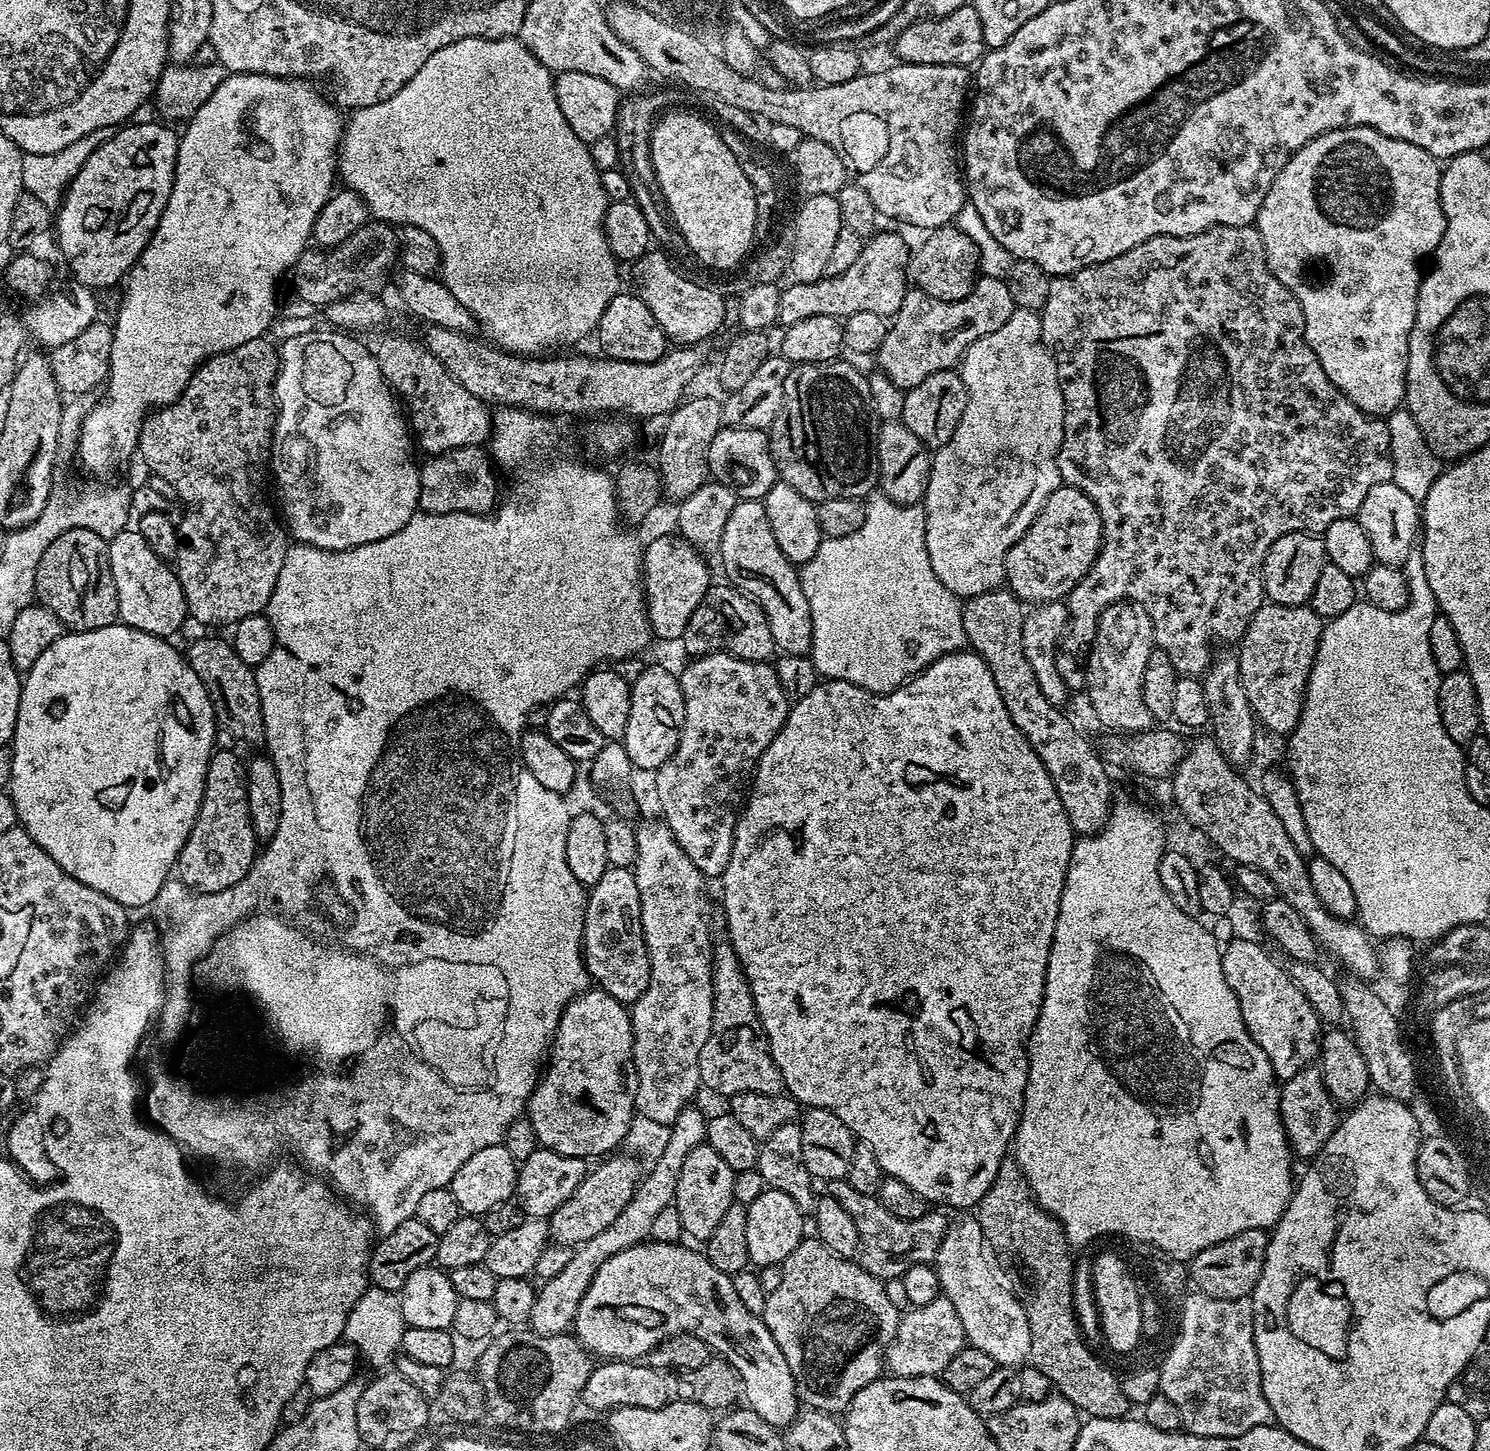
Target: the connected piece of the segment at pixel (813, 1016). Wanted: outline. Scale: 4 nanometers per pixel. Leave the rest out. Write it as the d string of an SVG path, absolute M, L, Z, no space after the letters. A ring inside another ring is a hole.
M959 650L959 651L957 651L957 652L949 652L949 653L948 653L948 654L947 654L947 655L944 655L944 656L939 656L939 657L937 657L937 659L936 659L936 660L935 660L935 661L934 661L934 663L932 663L932 664L929 664L929 665L928 665L928 667L927 667L927 668L925 668L925 669L924 669L924 671L923 671L923 672L921 672L921 673L919 673L919 674L917 674L917 675L915 675L915 676L913 676L913 677L912 677L912 679L911 679L911 680L909 680L909 681L907 681L907 683L905 683L905 684L904 684L904 685L903 685L903 686L901 686L901 687L899 687L899 688L895 688L895 690L893 690L893 692L881 692L881 693L879 693L879 694L877 694L877 693L874 693L874 692L867 692L867 691L866 691L866 689L864 689L864 688L859 688L859 687L858 687L858 686L854 686L854 685L853 685L853 684L851 684L851 683L850 683L850 682L846 682L846 681L845 681L845 680L829 680L829 679L825 679L825 680L824 680L824 681L823 681L823 682L820 682L820 683L817 683L817 684L816 684L816 685L815 685L815 686L814 686L814 687L812 687L812 689L811 689L811 690L810 690L810 692L809 692L809 693L806 693L806 695L805 695L805 696L801 696L801 697L799 697L799 699L797 699L797 700L796 700L796 701L795 701L795 703L793 703L793 704L792 704L792 705L791 705L791 707L789 707L789 709L788 709L788 717L787 717L787 718L786 718L786 722L785 722L785 723L784 723L784 725L783 725L783 726L782 726L782 730L781 730L781 731L780 731L780 732L779 732L779 733L778 733L778 734L777 734L777 736L775 736L775 737L774 737L774 738L773 738L773 739L772 739L772 741L771 741L771 742L770 742L770 746L769 746L769 747L768 747L768 748L767 748L767 750L766 750L766 751L765 751L765 752L763 752L763 754L761 754L761 756L760 756L760 763L759 763L759 764L757 764L757 765L756 765L756 767L755 767L755 769L754 769L754 779L753 779L753 780L752 780L752 781L751 781L751 784L750 784L750 792L751 792L751 788L752 788L752 797L750 797L750 798L749 798L749 800L748 800L748 805L746 805L746 806L745 806L745 808L744 808L744 813L743 813L743 812L742 812L742 811L741 811L741 812L740 812L740 813L739 813L739 816L738 816L738 819L737 819L737 822L736 822L736 833L735 833L735 834L734 834L734 844L733 844L733 846L732 846L732 853L731 853L731 854L730 854L730 862L726 862L726 870L725 870L725 871L724 871L724 875L723 875L723 877L722 877L722 883L724 883L724 920L725 920L725 922L726 922L726 923L728 923L728 932L726 932L726 936L727 936L727 939L729 939L729 940L731 940L731 942L732 942L732 948L733 948L733 950L735 950L735 952L736 952L736 953L737 953L737 954L738 954L738 958L739 958L739 959L740 959L740 965L741 965L741 966L742 966L742 970L743 970L743 971L744 971L744 976L745 976L745 977L746 977L746 979L748 979L748 985L749 985L749 986L750 986L750 990L751 990L751 991L752 991L752 997L753 997L753 998L754 998L754 1002L755 1002L755 1003L756 1003L756 1014L757 1014L757 1016L759 1016L759 1017L760 1017L760 1021L761 1021L761 1022L762 1022L762 1026L763 1026L763 1027L764 1027L764 1032L765 1032L765 1033L766 1033L766 1035L767 1035L767 1036L768 1036L768 1049L770 1049L770 1051L771 1051L771 1052L772 1052L772 1057L773 1057L773 1058L774 1058L774 1062L775 1062L775 1063L776 1063L776 1065L777 1065L777 1066L778 1066L778 1070L779 1070L779 1071L780 1071L780 1073L781 1073L781 1074L782 1074L782 1078L783 1078L783 1079L784 1079L784 1086L785 1086L785 1089L786 1089L786 1092L787 1092L787 1095L790 1095L790 1096L793 1096L793 1098L795 1098L795 1099L796 1099L796 1101L798 1101L798 1102L799 1102L799 1103L800 1103L800 1104L801 1104L801 1105L804 1105L804 1106L807 1106L807 1107L808 1107L808 1108L825 1108L825 1109L826 1109L826 1110L830 1110L830 1111L831 1111L831 1112L833 1112L833 1113L834 1113L834 1114L838 1114L838 1118L842 1118L842 1122L846 1122L846 1126L847 1126L847 1127L848 1127L848 1129L850 1129L850 1131L852 1131L852 1135L853 1135L853 1136L855 1136L855 1137L856 1137L856 1139L857 1139L857 1141L859 1141L859 1143L862 1143L862 1144L868 1144L868 1145L869 1145L869 1146L870 1146L870 1150L874 1150L874 1158L878 1158L878 1166L879 1166L879 1167L880 1167L880 1171L881 1171L881 1173L883 1173L883 1175L884 1175L884 1176L893 1176L893 1177L894 1177L894 1178L898 1178L898 1182L906 1182L906 1186L910 1186L910 1190L914 1190L914 1194L922 1194L922 1198L923 1198L923 1199L924 1199L924 1200L927 1200L927 1201L928 1201L928 1203L929 1203L929 1205L932 1205L932 1206L943 1206L943 1207L944 1207L944 1208L945 1208L945 1209L948 1209L948 1208L956 1208L956 1209L952 1209L952 1210L972 1210L972 1209L975 1209L975 1207L976 1207L976 1203L977 1203L977 1202L979 1202L979 1201L980 1201L980 1199L981 1199L981 1198L982 1198L982 1194L986 1194L986 1190L990 1190L990 1182L994 1182L994 1174L998 1174L998 1166L999 1166L999 1165L1000 1165L1000 1164L1001 1164L1001 1163L1002 1163L1002 1161L1003 1161L1003 1160L1005 1160L1005 1159L1006 1159L1006 1157L1007 1157L1007 1156L1008 1156L1008 1155L1009 1155L1009 1152L1010 1152L1010 1145L1011 1145L1011 1144L1012 1144L1012 1143L1013 1143L1013 1140L1014 1140L1014 1137L1015 1137L1015 1135L1016 1135L1016 1124L1017 1124L1017 1122L1018 1122L1018 1121L1019 1121L1019 1120L1020 1120L1020 1111L1021 1111L1021 1110L1022 1110L1022 1102L1023 1102L1023 1101L1024 1101L1024 1087L1025 1087L1025 1086L1026 1086L1026 1082L1027 1082L1027 1081L1028 1081L1028 1049L1027 1049L1027 1047L1026 1047L1026 1045L1027 1045L1027 1042L1028 1042L1028 1038L1029 1038L1029 1036L1031 1036L1031 1035L1032 1035L1032 1028L1033 1028L1033 1026L1035 1026L1035 1024L1036 1024L1036 1019L1037 1019L1037 1018L1038 1018L1038 1014L1039 1014L1039 1013L1040 1013L1040 1007L1041 1007L1041 1006L1042 1006L1042 1002L1043 1002L1043 1001L1044 1001L1044 979L1045 979L1045 978L1046 978L1046 970L1047 970L1047 969L1048 969L1048 955L1049 955L1049 954L1050 954L1050 946L1051 946L1051 945L1052 945L1052 939L1053 939L1053 938L1054 938L1054 926L1055 926L1055 925L1056 925L1056 919L1057 919L1057 918L1058 918L1058 906L1059 906L1059 905L1060 905L1060 894L1061 894L1061 892L1062 892L1062 886L1063 886L1063 885L1064 885L1064 878L1065 878L1065 874L1066 874L1066 870L1067 870L1067 869L1068 869L1068 862L1069 862L1069 858L1070 858L1070 857L1072 857L1072 845L1073 845L1073 843L1074 843L1074 833L1073 833L1073 831L1072 831L1072 824L1071 824L1071 823L1070 823L1070 822L1069 822L1069 820L1068 820L1068 815L1067 815L1067 814L1066 814L1066 810L1065 810L1065 809L1064 809L1064 807L1063 807L1063 806L1062 806L1062 798L1058 798L1058 790L1054 790L1054 782L1050 782L1050 774L1046 774L1046 766L1042 766L1042 762L1041 762L1041 761L1040 761L1040 759L1039 759L1039 758L1038 758L1038 754L1034 754L1034 750L1033 750L1033 749L1032 749L1032 747L1031 747L1031 746L1030 746L1030 742L1026 742L1026 738L1025 738L1025 737L1024 737L1024 736L1023 736L1023 735L1022 735L1022 734L1021 734L1021 732L1020 732L1020 731L1019 731L1019 730L1018 730L1018 726L1014 726L1014 722L1013 722L1013 721L1012 721L1012 719L1011 719L1011 718L1010 718L1010 714L1009 714L1009 713L1008 713L1008 711L1007 711L1007 710L1006 710L1006 702L1002 702L1002 694L998 694L998 686L994 686L994 678L993 678L993 677L992 677L992 675L991 675L991 674L990 674L990 670L989 670L989 669L988 669L988 667L987 667L987 666L986 666L986 662L982 662L982 658L981 658L981 657L980 657L980 656L978 656L978 655L976 655L976 653L975 653L975 652L973 652L973 651L971 651L971 650Z

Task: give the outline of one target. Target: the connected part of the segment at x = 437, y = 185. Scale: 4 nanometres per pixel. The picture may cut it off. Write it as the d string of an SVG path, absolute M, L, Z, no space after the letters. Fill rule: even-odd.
M462 38L450 46L442 46L430 58L426 66L390 98L374 106L357 108L347 117L342 128L338 149L338 176L345 180L347 187L357 192L368 204L369 213L381 222L393 226L413 224L430 234L438 242L440 267L438 279L462 302L462 306L471 314L473 321L485 332L487 339L495 347L505 352L519 354L529 358L537 354L548 354L560 350L563 344L572 344L583 336L591 337L596 324L602 318L602 310L616 293L621 291L620 276L616 273L618 261L610 250L604 233L604 215L609 206L608 195L602 190L601 169L598 167L589 145L584 144L570 130L562 118L562 110L556 101L554 74L522 42L517 40L487 40L486 38ZM456 156L465 156L472 160L472 168L459 172L455 168Z

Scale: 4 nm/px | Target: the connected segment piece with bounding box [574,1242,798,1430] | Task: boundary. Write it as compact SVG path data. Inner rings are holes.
M645 1242L606 1258L606 1262L598 1266L598 1272L594 1274L578 1306L574 1325L575 1337L595 1357L605 1361L633 1362L647 1357L663 1340L676 1336L679 1332L702 1338L702 1342L706 1342L715 1355L723 1356L740 1375L742 1400L747 1408L754 1410L758 1418L766 1418L770 1426L787 1429L798 1413L798 1397L794 1374L790 1374L790 1362L786 1362L786 1354L778 1350L778 1342L774 1342L774 1334L770 1334L763 1319L750 1314L750 1310L742 1306L731 1276L714 1267L703 1251L695 1252L692 1248L684 1247L683 1243Z

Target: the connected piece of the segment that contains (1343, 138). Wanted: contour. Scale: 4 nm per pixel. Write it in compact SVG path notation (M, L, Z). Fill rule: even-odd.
M1339 128L1330 130L1321 136L1308 140L1302 150L1298 150L1282 166L1282 170L1274 178L1266 198L1262 202L1260 212L1256 215L1254 226L1260 232L1264 243L1264 257L1271 272L1284 285L1295 292L1298 302L1302 305L1304 315L1304 337L1314 350L1318 362L1322 362L1322 370L1326 370L1326 378L1361 408L1366 415L1373 418L1386 418L1405 403L1408 390L1408 343L1410 330L1414 330L1414 318L1418 306L1418 294L1422 279L1420 259L1431 257L1437 246L1442 242L1442 234L1446 226L1446 218L1440 201L1440 173L1442 164L1437 157L1432 156L1422 146L1411 144L1398 138L1390 138L1386 134L1378 134L1373 128ZM1322 271L1324 276L1316 276Z

